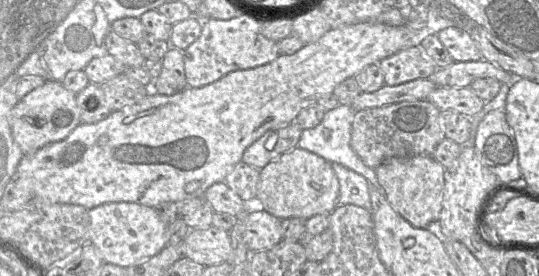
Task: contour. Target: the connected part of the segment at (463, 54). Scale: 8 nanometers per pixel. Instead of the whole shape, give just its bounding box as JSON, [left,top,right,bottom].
[436,26,483,62]

